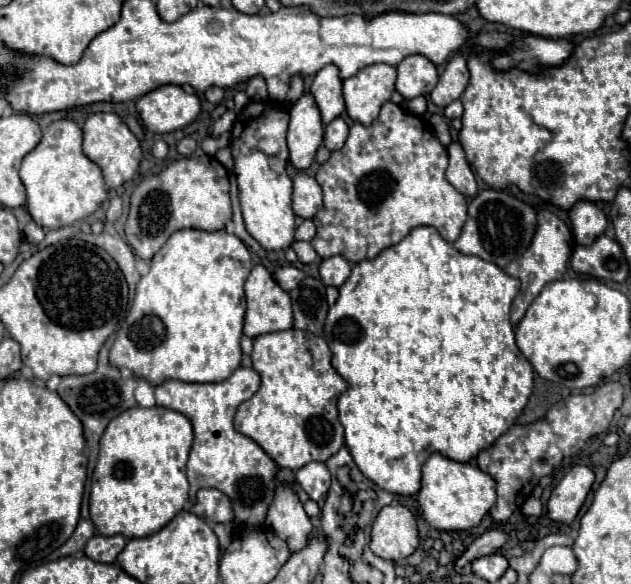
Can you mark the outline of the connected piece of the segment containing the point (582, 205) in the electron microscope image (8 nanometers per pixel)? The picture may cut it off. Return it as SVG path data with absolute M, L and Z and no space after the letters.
M586 199L576 201L568 211L568 217L572 221L574 239L580 245L592 245L594 239L602 235L608 225L602 209L598 209L592 201L586 201Z

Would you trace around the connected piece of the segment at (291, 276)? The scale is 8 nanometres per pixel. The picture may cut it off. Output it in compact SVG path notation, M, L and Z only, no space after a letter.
M286 265L286 267L280 267L272 273L274 281L284 289L284 291L290 291L294 289L302 279L304 279L304 273L300 269L296 269L294 265Z

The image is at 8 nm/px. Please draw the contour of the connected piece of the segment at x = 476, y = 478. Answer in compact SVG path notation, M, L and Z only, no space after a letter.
M440 453L430 455L422 467L422 489L418 505L426 523L438 531L464 531L480 525L496 503L496 483L488 473L482 473L470 463L458 463Z

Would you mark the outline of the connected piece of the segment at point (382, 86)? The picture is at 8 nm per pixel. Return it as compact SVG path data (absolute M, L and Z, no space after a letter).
M368 65L344 81L346 111L352 121L370 125L380 107L390 101L396 83L396 69L392 65Z

